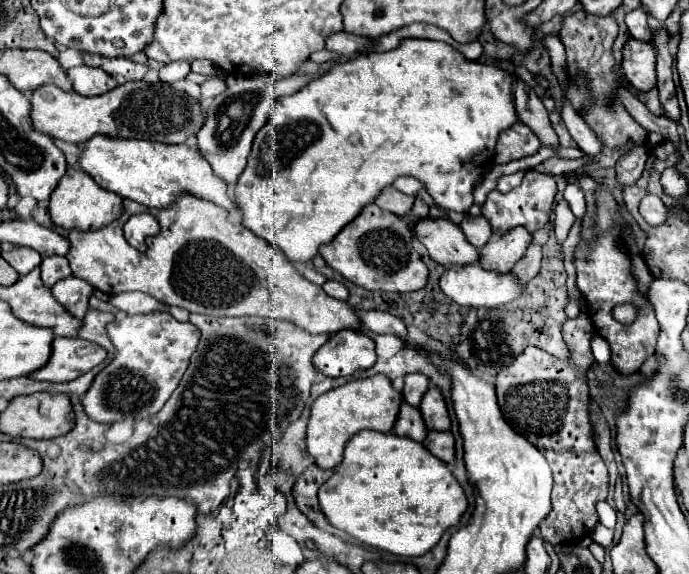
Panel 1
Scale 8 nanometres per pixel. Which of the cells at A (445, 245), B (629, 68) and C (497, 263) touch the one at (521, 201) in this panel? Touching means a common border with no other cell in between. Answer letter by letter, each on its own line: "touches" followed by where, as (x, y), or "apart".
A: apart
B: apart
C: touches (511, 229)

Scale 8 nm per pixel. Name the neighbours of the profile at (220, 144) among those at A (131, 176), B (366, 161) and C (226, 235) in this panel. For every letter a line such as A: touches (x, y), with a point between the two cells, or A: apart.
A: touches (211, 167)
B: touches (253, 140)
C: apart

